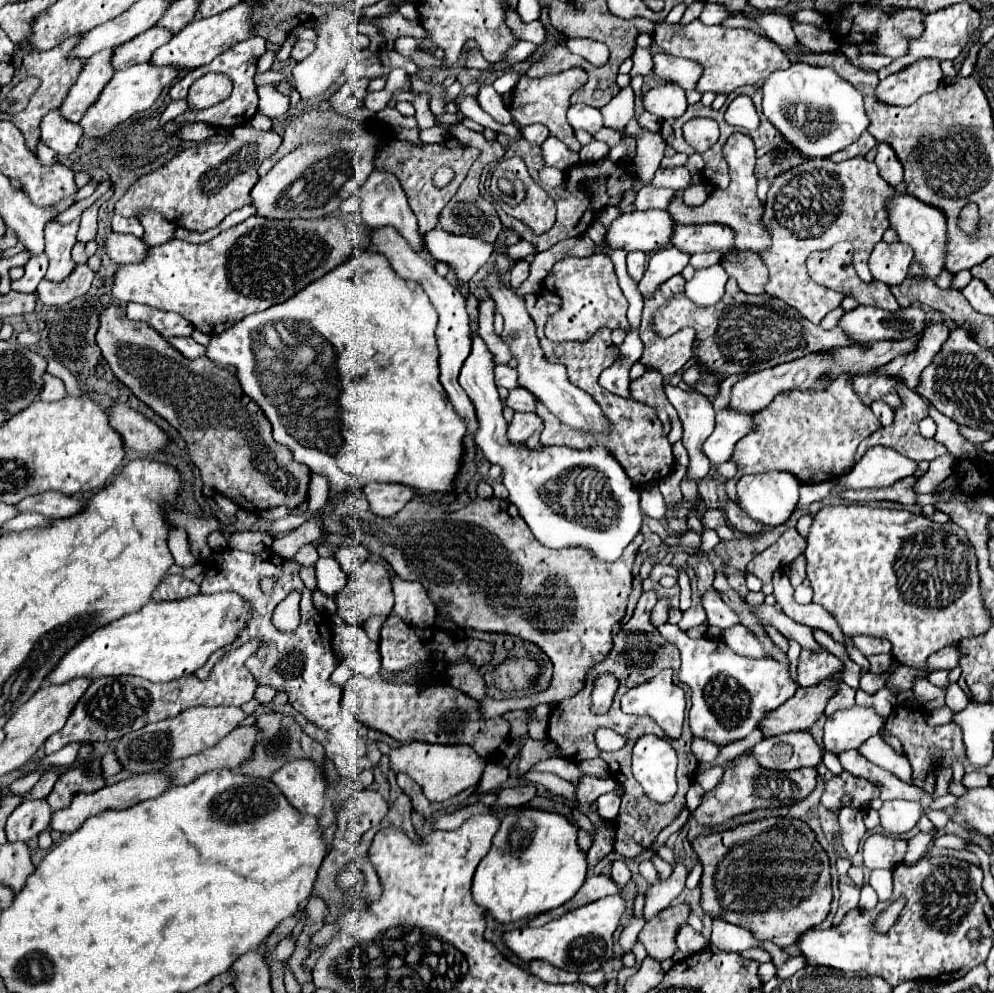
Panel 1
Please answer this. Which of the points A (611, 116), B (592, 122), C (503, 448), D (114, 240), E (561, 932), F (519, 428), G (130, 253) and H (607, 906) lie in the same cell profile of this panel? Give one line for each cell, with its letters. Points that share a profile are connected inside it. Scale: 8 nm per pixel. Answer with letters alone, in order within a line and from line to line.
A
B
C
D G
E H
F

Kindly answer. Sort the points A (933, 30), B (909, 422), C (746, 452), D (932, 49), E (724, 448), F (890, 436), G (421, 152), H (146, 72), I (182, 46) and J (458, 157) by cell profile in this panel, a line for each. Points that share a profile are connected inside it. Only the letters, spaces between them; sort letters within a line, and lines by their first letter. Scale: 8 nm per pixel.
A D
B F
C
E
G J
H
I

